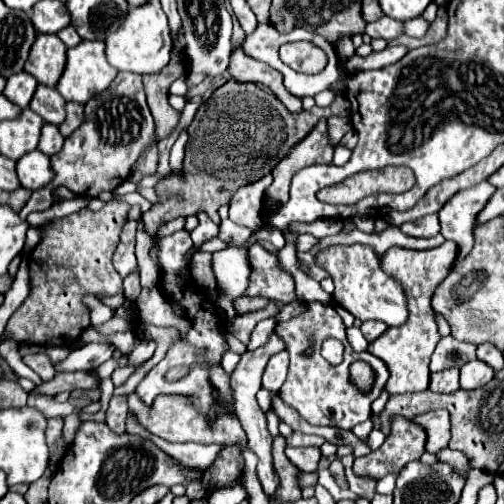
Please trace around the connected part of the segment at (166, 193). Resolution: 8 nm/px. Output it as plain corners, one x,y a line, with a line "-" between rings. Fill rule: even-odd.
224,83
206,103
200,105
188,127
184,175
170,175
156,185
160,203
142,215
144,231
154,237
164,223
186,215
184,209
206,211
208,217
218,223
218,207
228,205
238,187
270,175
276,163
282,161
282,157
286,157
286,153
290,153
290,149
298,145
310,129
314,129
318,119
332,115
348,117
348,111
350,103
344,95
338,95
330,107
312,107
310,111
290,113
274,93
264,91
256,83
-
198,167
208,167
208,171

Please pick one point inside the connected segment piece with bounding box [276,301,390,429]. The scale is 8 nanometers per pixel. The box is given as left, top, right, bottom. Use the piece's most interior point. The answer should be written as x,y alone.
321,393

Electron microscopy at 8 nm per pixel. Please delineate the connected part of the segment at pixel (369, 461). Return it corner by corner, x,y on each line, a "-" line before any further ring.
394,417
392,433
386,437
380,449
356,458
353,471
358,476
382,479
388,473
400,473
400,469
410,463
418,461
426,451
426,432
423,427
408,419

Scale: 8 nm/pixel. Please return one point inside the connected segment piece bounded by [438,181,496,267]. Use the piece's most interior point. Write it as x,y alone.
458,217

